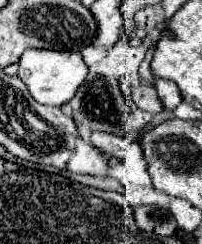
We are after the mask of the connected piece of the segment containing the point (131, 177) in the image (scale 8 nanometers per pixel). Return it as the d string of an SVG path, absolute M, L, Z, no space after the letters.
M93 132L89 142L97 150L105 152L109 160L121 164L121 184L125 186L125 198L133 208L139 204L157 204L163 208L169 206L169 198L163 192L155 190L151 184L151 176L143 160L145 156L139 144L103 132Z

